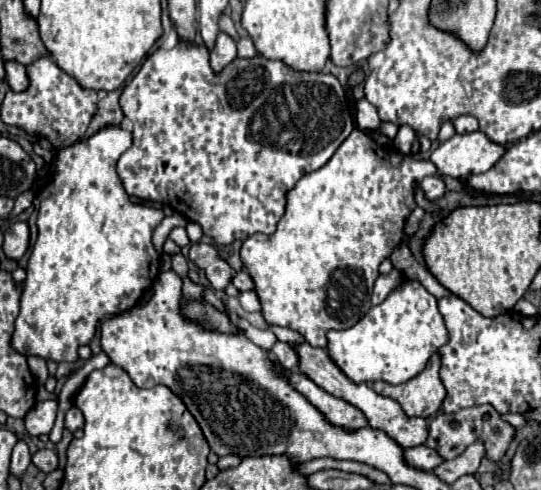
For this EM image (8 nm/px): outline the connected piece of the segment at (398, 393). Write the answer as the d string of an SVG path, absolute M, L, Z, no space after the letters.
M435 353L427 367L409 379L403 385L385 385L385 381L375 381L371 387L379 395L391 397L401 405L401 409L409 417L429 419L441 409L441 401L445 399L445 387L439 379L439 355Z

